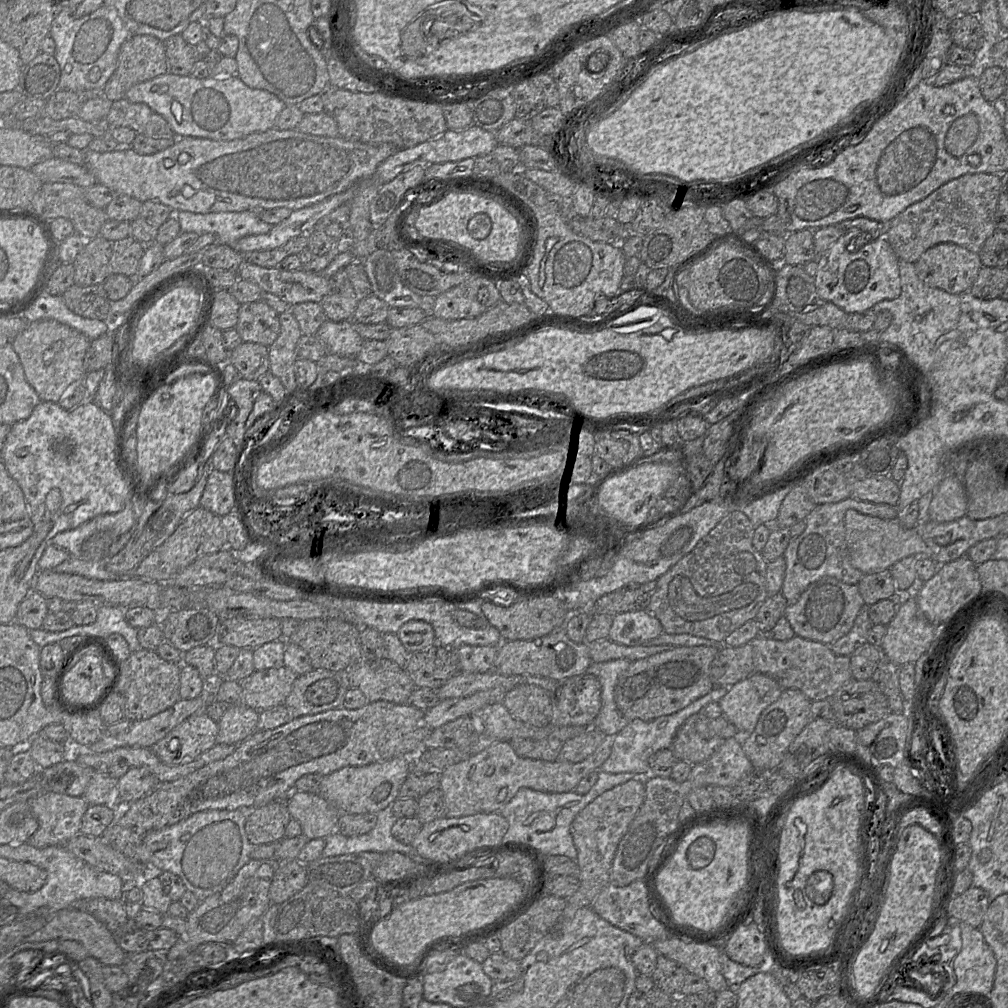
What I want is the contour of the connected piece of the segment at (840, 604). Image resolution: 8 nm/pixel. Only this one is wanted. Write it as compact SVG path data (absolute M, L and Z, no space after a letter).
M824 576L811 583L797 601L788 603L784 617L796 635L831 645L850 631L864 604L857 584L847 584L837 578Z

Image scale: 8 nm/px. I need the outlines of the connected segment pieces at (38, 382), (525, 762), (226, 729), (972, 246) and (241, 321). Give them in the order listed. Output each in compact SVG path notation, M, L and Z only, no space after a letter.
M53 319L28 323L11 344L19 356L25 377L41 401L58 402L66 388L84 378L84 356L91 340L74 328Z
M611 739L604 740L599 747L585 760L572 763L558 759L545 761L540 759L523 758L516 754L509 741L496 742L483 751L461 759L442 770L439 789L445 803L445 816L462 817L477 813L500 812L500 810L515 796L520 788L531 788L541 792L563 793L574 791L583 777L601 765L611 754Z
M244 704L229 706L218 721L217 744L239 744L258 730L260 713Z
M965 174L943 184L924 199L908 206L888 223L886 239L899 260L915 263L929 248L951 242L978 253L986 239L996 230L995 211L1001 189L1001 174Z
M261 300L241 304L235 328L243 342L269 347L280 334L279 313Z

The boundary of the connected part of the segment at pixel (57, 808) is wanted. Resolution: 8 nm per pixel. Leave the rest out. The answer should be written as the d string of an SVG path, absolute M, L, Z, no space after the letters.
M42 792L28 799L28 802L39 827L26 843L37 848L63 846L69 839L81 834L82 817L90 806L83 796L69 796L55 792Z

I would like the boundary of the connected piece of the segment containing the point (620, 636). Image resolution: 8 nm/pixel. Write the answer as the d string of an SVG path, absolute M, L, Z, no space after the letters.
M648 610L628 611L613 616L608 639L626 646L640 646L663 632L660 621Z

